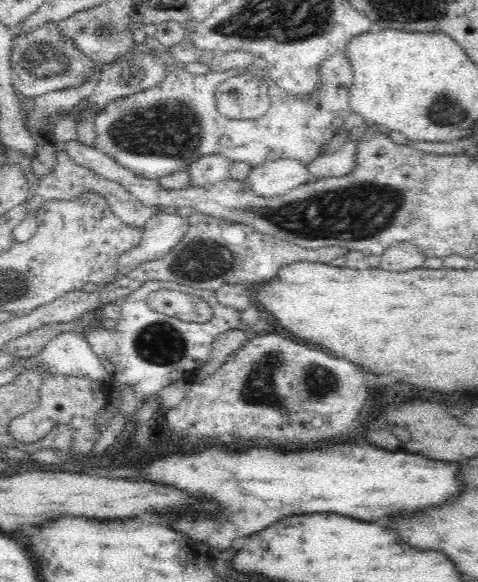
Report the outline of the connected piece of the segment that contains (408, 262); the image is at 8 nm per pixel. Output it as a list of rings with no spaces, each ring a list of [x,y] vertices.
[[[399,242],[384,250],[378,267],[388,272],[406,272],[423,268],[426,257],[414,245]]]

